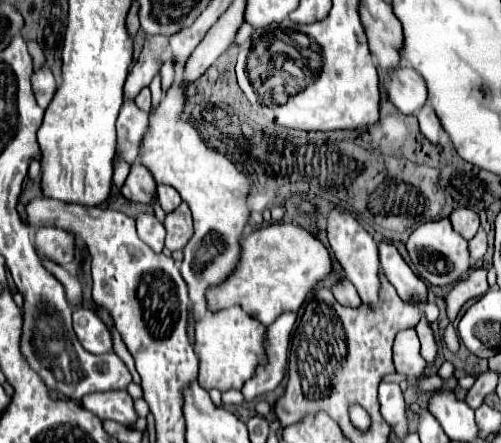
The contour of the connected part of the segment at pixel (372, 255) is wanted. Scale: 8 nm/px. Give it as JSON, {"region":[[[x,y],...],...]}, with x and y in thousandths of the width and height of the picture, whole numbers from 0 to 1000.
{"region":[[[659,472],[651,485],[651,535],[671,594],[687,612],[691,630],[715,652],[719,675],[727,684],[747,684],[754,675],[754,652],[758,652],[758,630],[754,630],[758,585],[747,535],[699,481],[683,481],[675,472]]]}

